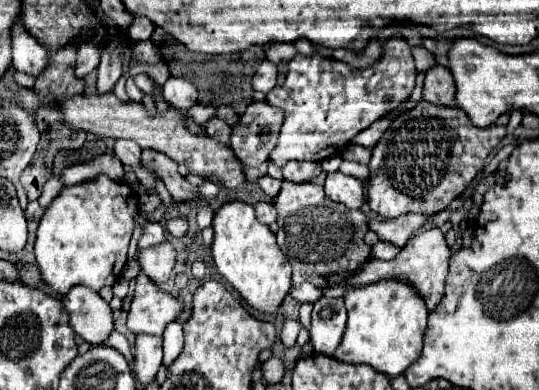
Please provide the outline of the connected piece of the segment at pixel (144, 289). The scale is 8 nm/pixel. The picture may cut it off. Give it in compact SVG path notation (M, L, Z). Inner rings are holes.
M143 270L137 274L137 288L133 292L131 308L127 312L127 328L137 334L163 336L169 322L177 320L181 312L181 302L169 292L157 288Z

